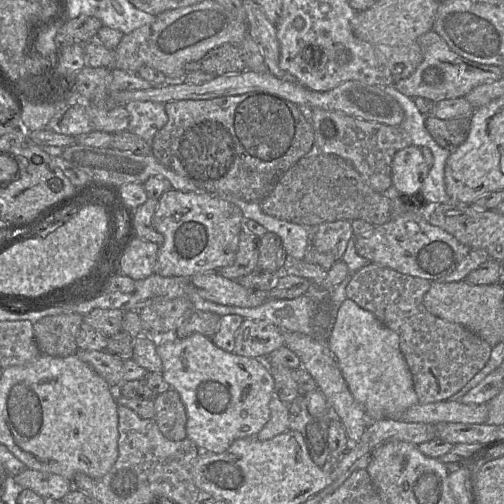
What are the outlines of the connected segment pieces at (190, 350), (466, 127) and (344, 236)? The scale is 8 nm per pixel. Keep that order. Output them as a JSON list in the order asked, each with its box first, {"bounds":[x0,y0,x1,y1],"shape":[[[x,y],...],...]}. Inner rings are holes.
[{"bounds":[157,333,275,453],"shape":[[[193,333],[185,338],[178,338],[175,335],[158,338],[157,353],[163,363],[164,380],[179,393],[185,405],[187,437],[203,453],[223,453],[235,440],[255,437],[268,422],[269,403],[275,396],[275,383],[264,358],[246,357],[235,352],[227,352],[201,333]]]},{"bounds":[425,115,471,151],"shape":[[[425,115],[425,127],[434,141],[449,151],[465,142],[469,135],[471,117],[439,119],[433,115]]]},{"bounds":[303,220,354,270],"shape":[[[337,220],[310,229],[310,245],[303,260],[329,270],[342,260],[349,240],[354,237],[349,220]]]}]

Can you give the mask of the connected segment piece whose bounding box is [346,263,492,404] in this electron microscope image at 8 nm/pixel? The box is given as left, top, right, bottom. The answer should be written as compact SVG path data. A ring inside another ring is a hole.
M371 263L367 266L364 266L357 272L355 272L351 280L346 286L346 294L348 298L353 300L355 303L357 303L361 308L364 308L372 312L379 321L381 321L385 326L392 329L399 335L400 350L411 371L414 390L419 399L419 403L422 403L422 404L443 401L448 399L450 396L454 395L455 393L459 392L486 365L492 350L492 347L477 334L473 333L472 331L468 330L467 328L465 328L460 324L449 322L439 317L436 317L426 309L426 307L423 304L423 297L426 294L426 292L429 290L431 283L432 281L428 279L413 277L410 275L403 274L401 272L398 272L389 267Z

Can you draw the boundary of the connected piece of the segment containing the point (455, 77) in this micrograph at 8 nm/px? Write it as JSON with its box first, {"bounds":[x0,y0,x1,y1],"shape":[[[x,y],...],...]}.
{"bounds":[394,30,503,102],"shape":[[[430,30],[418,39],[423,59],[416,71],[409,77],[394,84],[394,88],[410,97],[427,98],[433,102],[465,97],[478,85],[493,82],[503,77],[501,67],[489,66],[470,61],[453,52],[446,41],[434,30]]]}

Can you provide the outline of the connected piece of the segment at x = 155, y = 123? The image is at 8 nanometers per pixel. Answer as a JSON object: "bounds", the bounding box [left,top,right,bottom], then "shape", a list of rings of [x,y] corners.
{"bounds":[125,100,168,142],"shape":[[[133,100],[125,108],[130,115],[128,131],[147,142],[151,142],[155,134],[167,124],[168,116],[162,103]]]}

